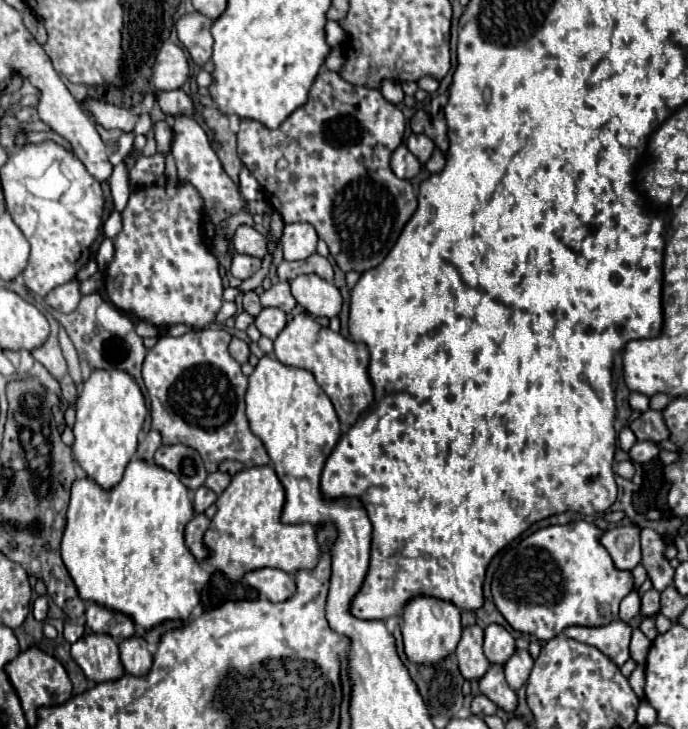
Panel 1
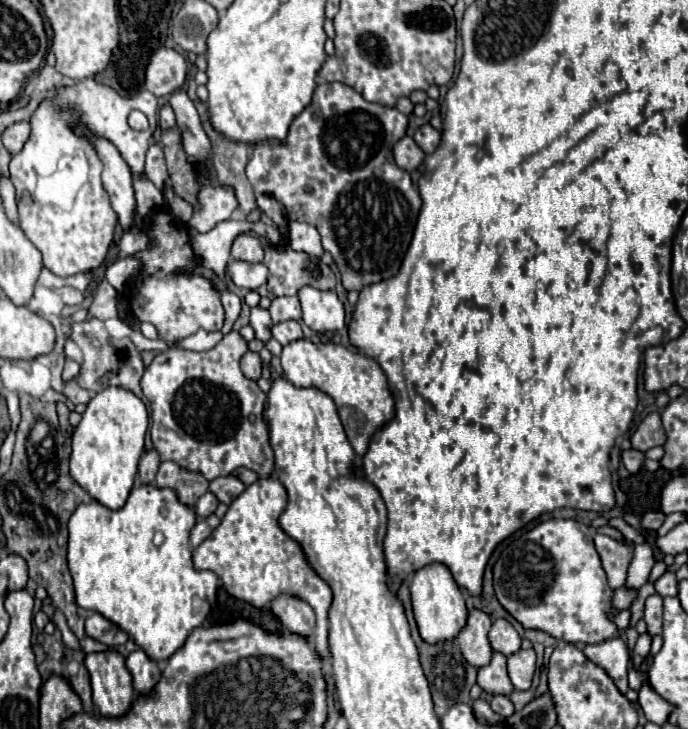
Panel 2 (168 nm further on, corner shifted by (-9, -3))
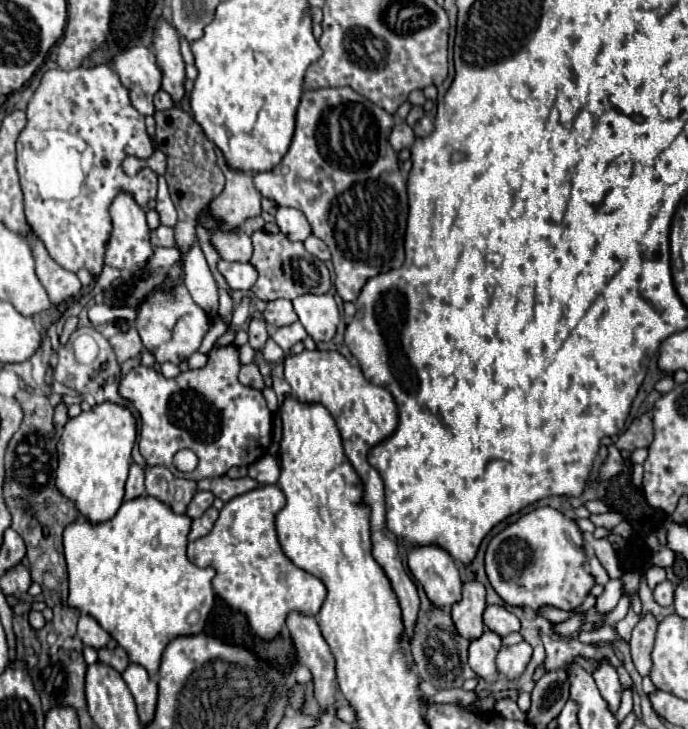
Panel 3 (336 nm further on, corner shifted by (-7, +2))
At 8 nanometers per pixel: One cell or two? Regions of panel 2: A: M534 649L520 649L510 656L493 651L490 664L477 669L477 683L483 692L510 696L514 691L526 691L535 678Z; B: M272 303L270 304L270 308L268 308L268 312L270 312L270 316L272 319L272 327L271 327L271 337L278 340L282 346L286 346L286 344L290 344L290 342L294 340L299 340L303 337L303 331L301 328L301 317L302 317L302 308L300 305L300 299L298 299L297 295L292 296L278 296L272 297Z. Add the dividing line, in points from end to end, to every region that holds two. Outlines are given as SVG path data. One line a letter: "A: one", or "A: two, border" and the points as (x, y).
A: two, border (507, 657), (507, 675), (515, 690)
B: two, border (300, 321), (286, 319), (273, 324)

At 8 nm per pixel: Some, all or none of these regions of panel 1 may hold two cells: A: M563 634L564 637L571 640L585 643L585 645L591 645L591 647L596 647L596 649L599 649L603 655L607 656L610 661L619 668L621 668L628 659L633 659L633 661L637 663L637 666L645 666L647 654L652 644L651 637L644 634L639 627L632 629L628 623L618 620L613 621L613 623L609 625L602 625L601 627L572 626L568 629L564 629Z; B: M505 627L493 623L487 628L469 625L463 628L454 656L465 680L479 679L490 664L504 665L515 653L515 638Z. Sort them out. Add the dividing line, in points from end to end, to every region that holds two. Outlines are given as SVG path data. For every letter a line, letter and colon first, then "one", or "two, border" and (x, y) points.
A: two, border (632, 629), (629, 639), (630, 658)
B: two, border (484, 628), (482, 651), (490, 663)

